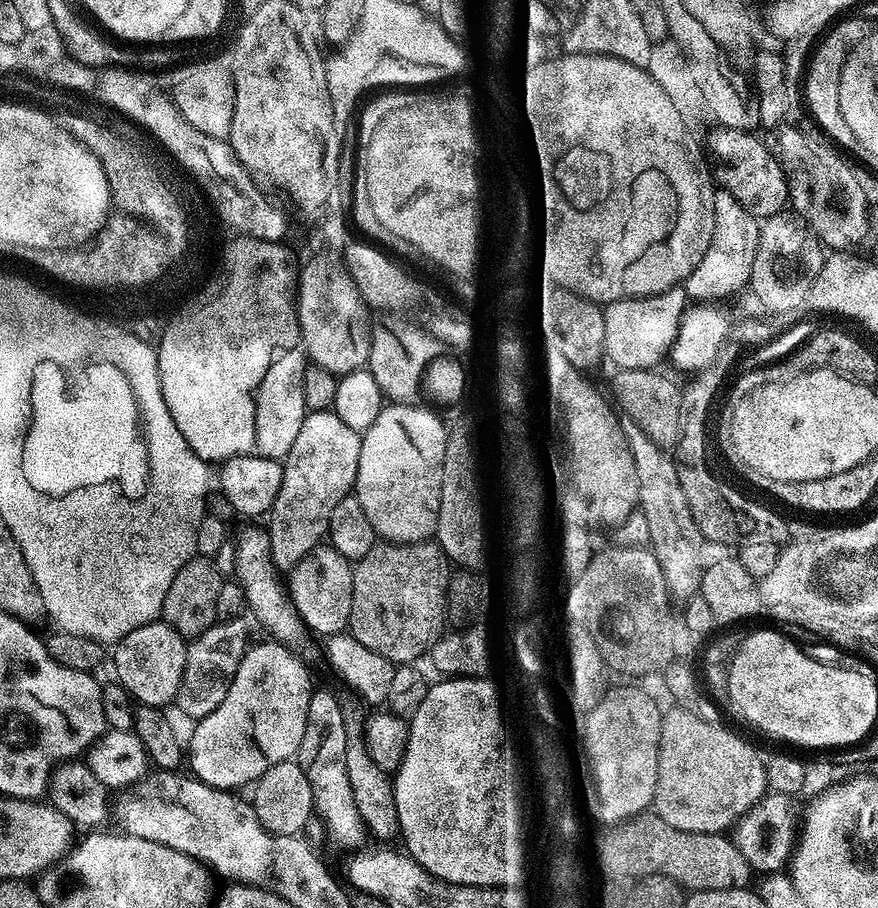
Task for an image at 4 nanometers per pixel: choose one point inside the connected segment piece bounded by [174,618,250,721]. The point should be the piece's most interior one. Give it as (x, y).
(213, 658)

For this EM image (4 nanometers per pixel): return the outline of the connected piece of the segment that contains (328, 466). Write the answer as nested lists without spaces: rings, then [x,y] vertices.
[[[308,412],[298,428],[297,437],[294,438],[290,450],[283,458],[282,486],[278,495],[271,504],[271,510],[266,514],[269,524],[266,531],[270,538],[271,557],[277,569],[290,570],[305,554],[317,547],[328,527],[329,515],[334,506],[345,496],[349,495],[355,487],[357,476],[358,454],[360,453],[359,433],[346,426],[335,412]]]

